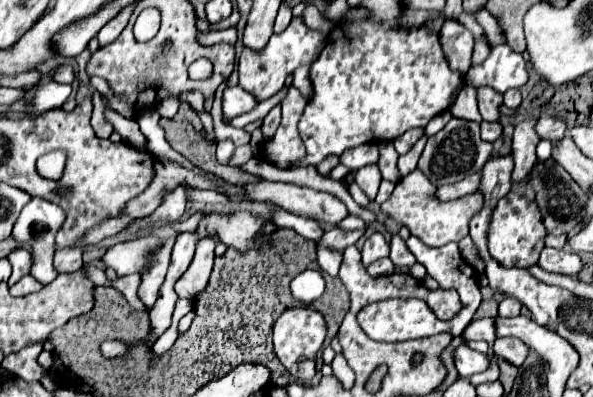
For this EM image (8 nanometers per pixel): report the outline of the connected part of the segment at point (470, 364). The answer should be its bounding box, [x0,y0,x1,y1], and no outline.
[453,345,489,377]

